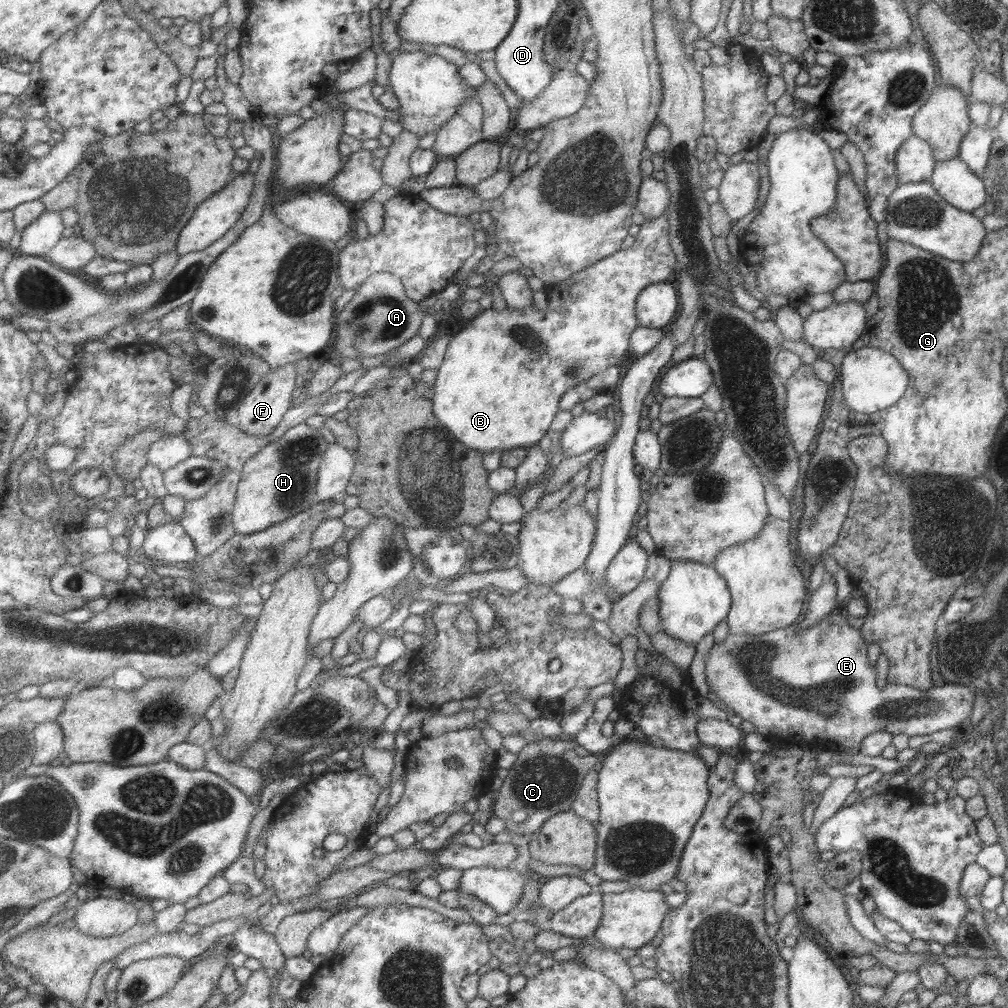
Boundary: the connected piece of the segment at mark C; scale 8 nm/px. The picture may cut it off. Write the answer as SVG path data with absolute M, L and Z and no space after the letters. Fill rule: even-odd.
M543 736L523 750L509 770L502 792L495 796L493 814L508 822L507 830L532 836L556 814L573 810L586 774L604 762L604 756L580 756L578 745L571 737Z

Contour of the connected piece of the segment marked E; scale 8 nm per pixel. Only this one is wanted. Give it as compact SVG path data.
M842 610L835 611L829 616L826 616L821 622L814 624L811 628L807 628L801 634L797 634L798 624L788 626L768 632L760 635L734 635L728 634L726 640L722 643L715 643L710 650L708 661L706 662L706 681L708 687L714 695L717 695L719 699L724 701L728 705L729 709L734 710L738 716L743 720L752 722L758 733L764 735L774 734L774 736L780 736L784 738L785 742L789 744L796 744L801 742L809 742L817 749L822 751L830 751L833 754L842 754L844 750L850 750L850 748L856 748L860 750L862 746L862 740L870 734L874 734L878 731L886 731L895 734L907 734L911 736L920 736L925 734L932 734L938 730L944 730L948 728L961 729L964 722L972 713L974 705L974 690L968 688L967 685L956 685L954 683L946 683L944 686L933 687L929 690L922 691L921 689L912 688L906 685L892 685L887 684L885 688L878 688L876 683L877 669L875 666L871 666L868 660L868 644L864 641L864 637L861 636L860 630L852 628L848 622L848 616L846 616Z

